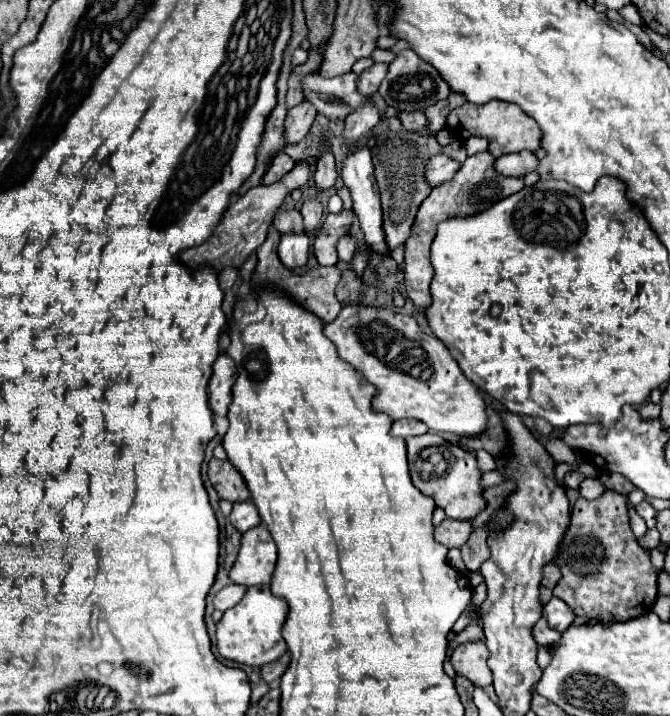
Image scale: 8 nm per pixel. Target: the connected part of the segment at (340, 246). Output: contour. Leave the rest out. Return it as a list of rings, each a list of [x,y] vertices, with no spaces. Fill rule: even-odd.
[[[353,234],[341,236],[339,242],[337,242],[337,254],[339,254],[339,258],[341,260],[351,260],[355,250],[357,250],[357,246],[359,246],[359,240]]]

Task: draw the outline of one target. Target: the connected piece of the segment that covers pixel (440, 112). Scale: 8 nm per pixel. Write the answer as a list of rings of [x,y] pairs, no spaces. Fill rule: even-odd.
[[[451,94],[449,98],[445,98],[445,100],[441,100],[441,102],[433,104],[433,106],[429,106],[429,108],[425,110],[425,116],[427,116],[427,120],[429,120],[429,126],[427,126],[429,134],[435,136],[439,130],[443,130],[443,128],[447,126],[447,116],[449,116],[449,112],[455,110],[455,108],[459,108],[459,106],[463,106],[463,104],[465,104],[465,98],[463,98],[461,94]]]

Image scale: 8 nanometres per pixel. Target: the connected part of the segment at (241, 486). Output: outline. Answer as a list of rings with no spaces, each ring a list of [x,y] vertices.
[[[213,458],[209,462],[209,478],[215,484],[217,494],[229,502],[245,502],[251,498],[251,492],[239,474],[239,470],[231,462],[223,462]]]

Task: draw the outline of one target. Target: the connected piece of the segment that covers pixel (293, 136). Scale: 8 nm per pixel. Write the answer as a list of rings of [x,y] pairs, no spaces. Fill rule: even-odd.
[[[307,100],[303,104],[291,108],[285,116],[285,130],[283,130],[285,144],[301,142],[307,136],[315,116],[317,116],[317,110]]]

